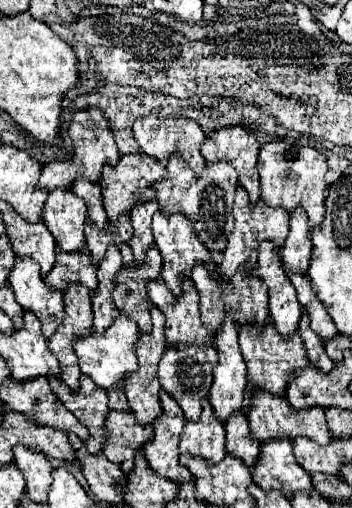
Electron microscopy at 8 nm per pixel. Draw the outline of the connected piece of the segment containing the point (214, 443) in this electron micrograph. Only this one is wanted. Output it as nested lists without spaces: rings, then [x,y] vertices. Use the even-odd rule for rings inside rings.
[[[203,404],[203,414],[199,422],[185,422],[183,438],[179,442],[181,454],[191,454],[193,458],[203,458],[209,464],[221,462],[225,452],[225,428],[215,420],[215,414],[211,412],[211,404]]]

